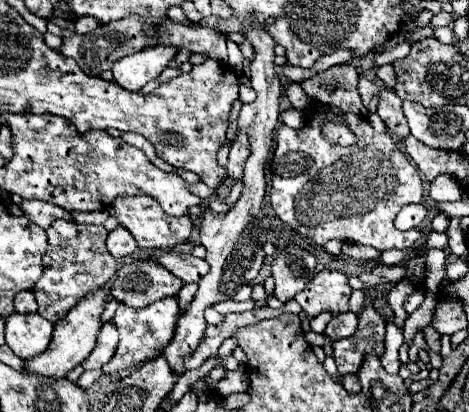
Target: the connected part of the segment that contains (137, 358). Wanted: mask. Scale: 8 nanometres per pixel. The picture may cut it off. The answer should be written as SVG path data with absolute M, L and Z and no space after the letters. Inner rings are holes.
M176 296L162 298L146 308L132 308L122 304L112 318L112 322L118 326L118 332L120 332L120 344L114 358L102 366L102 372L122 372L158 358L162 350L172 342L176 334L178 318L180 318L180 304Z

